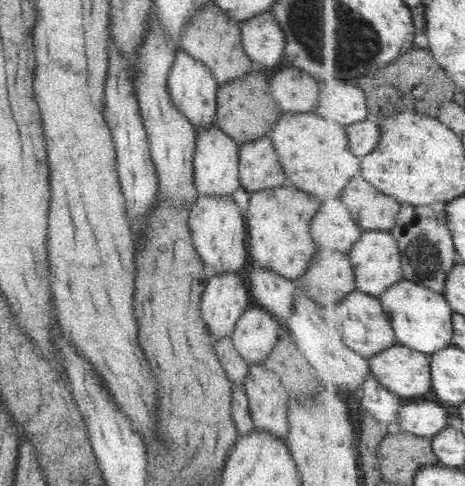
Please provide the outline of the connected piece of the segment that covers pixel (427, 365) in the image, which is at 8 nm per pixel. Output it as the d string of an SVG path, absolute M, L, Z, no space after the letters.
M397 344L382 353L376 354L369 359L371 373L376 379L392 391L406 400L406 397L414 397L413 400L421 400L422 395L426 395L430 389L433 389L431 376L431 357L416 349L410 349L408 346Z

